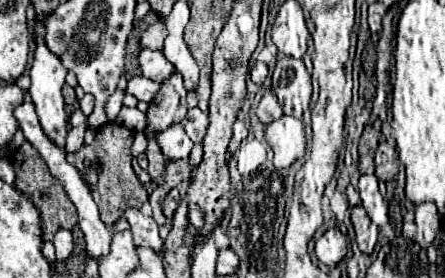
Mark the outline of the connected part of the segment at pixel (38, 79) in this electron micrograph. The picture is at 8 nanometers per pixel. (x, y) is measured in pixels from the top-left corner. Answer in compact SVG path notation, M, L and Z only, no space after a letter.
M37 21L35 25L37 29L37 51L35 51L35 59L31 65L31 99L35 103L41 127L45 131L45 135L57 145L57 147L65 147L65 137L67 137L67 113L65 113L65 103L63 103L63 85L65 85L65 67L61 65L61 61L49 53L49 49L43 43L43 21Z

